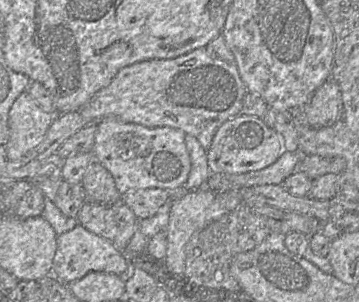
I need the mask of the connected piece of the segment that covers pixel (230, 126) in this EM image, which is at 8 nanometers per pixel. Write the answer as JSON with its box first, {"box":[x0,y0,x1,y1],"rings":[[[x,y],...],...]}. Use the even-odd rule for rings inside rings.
{"box":[207,114,285,174],"rings":[[[239,114],[224,122],[217,130],[207,151],[211,174],[238,174],[261,170],[273,164],[285,152],[284,139],[273,127],[268,126],[261,117]]]}

